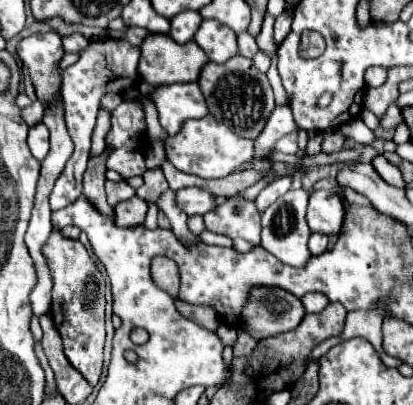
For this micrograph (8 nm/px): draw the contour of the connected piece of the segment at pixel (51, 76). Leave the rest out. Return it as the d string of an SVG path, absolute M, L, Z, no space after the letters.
M54 31L34 33L18 43L18 57L30 71L38 101L48 107L62 101L62 37Z

